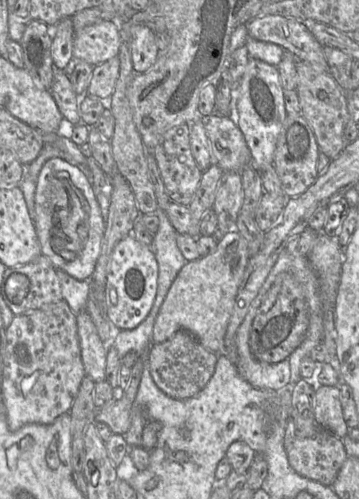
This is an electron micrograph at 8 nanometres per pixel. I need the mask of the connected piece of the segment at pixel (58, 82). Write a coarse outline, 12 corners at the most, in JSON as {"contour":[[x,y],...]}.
{"contour":[[53,64],[50,92],[62,116],[81,123],[78,95]]}

